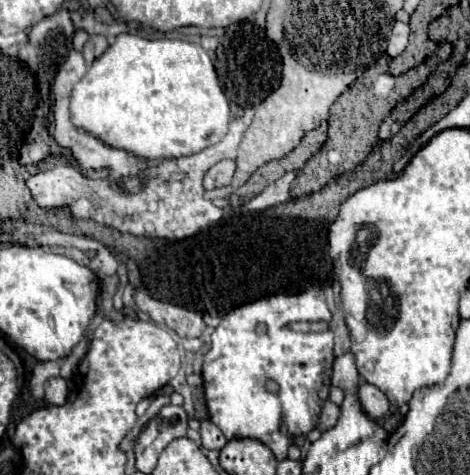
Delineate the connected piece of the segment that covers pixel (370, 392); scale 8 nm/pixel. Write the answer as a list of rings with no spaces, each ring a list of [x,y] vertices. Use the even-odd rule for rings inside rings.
[[[364,383],[364,385],[360,385],[358,395],[360,395],[360,401],[362,401],[366,413],[368,413],[372,419],[380,419],[384,413],[388,413],[390,403],[388,403],[386,395],[384,395],[378,387],[374,387],[374,385],[370,385],[370,383]]]

